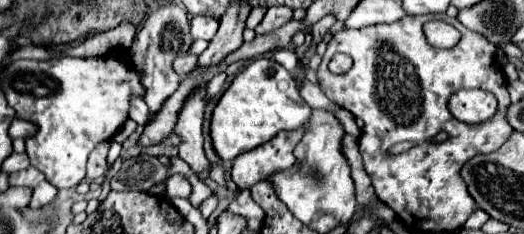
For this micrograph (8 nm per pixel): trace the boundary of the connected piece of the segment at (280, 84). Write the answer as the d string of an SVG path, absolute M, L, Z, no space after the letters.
M255 59L241 73L235 75L231 85L221 95L211 115L213 149L221 161L233 161L237 155L247 153L279 131L293 131L303 127L311 117L311 107L299 95L291 73L273 59Z

